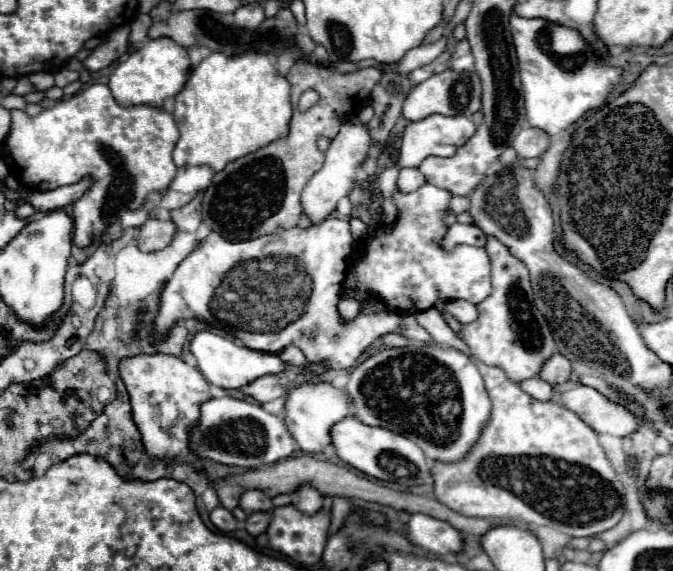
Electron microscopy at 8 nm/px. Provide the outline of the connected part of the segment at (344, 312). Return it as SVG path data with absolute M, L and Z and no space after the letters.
M344 294L344 296L340 298L338 310L340 310L340 316L348 322L348 320L352 320L352 318L360 312L360 304L358 304L358 300L352 298L350 294Z

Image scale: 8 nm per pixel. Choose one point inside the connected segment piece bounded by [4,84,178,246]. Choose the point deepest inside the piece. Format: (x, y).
(127, 150)

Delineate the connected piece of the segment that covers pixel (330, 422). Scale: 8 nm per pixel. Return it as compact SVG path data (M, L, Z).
M306 382L306 384L300 384L300 386L290 386L286 390L288 398L286 398L286 426L290 430L290 434L294 436L294 440L298 442L300 450L308 452L308 454L314 454L314 456L320 456L322 454L322 448L324 446L330 446L330 428L346 418L348 414L352 414L352 406L350 406L350 396L336 388L334 384L330 382Z

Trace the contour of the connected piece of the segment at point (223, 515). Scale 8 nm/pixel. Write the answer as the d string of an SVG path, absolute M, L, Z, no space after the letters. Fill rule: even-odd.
M216 506L210 512L210 520L212 524L220 530L220 532L234 532L236 530L236 518L232 516L230 510L226 510L224 506Z

